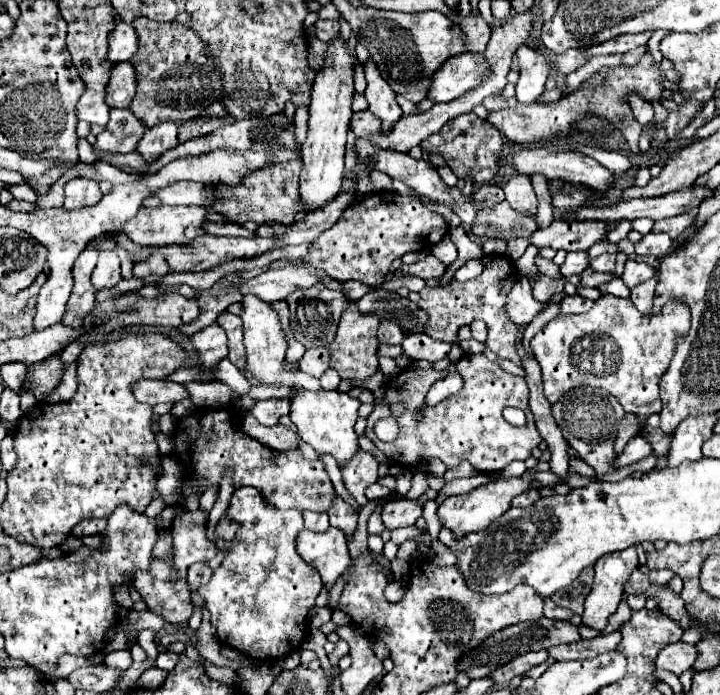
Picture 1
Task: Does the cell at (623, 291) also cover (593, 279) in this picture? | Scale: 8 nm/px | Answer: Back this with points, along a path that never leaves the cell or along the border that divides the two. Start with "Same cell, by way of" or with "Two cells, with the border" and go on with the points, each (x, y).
Two cells, with the border (599, 288), (600, 285), (603, 285), (604, 283), (607, 283), (608, 281), (611, 281), (612, 279), (615, 279), (617, 277)

